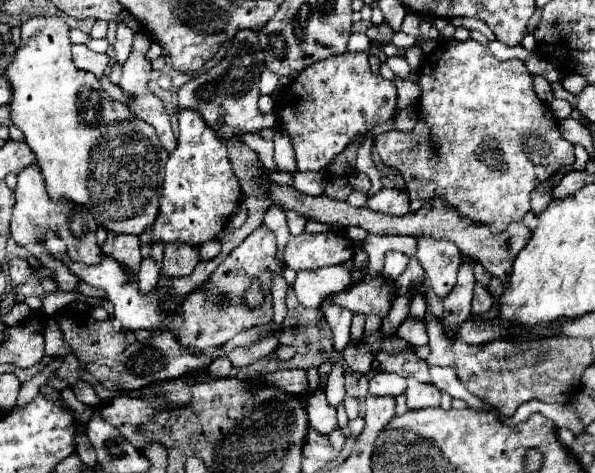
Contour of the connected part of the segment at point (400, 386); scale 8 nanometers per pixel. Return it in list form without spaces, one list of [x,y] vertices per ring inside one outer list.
[[[375,372],[375,376],[369,382],[369,394],[373,396],[399,396],[405,394],[407,380],[401,378],[399,374],[389,374],[389,372]]]

